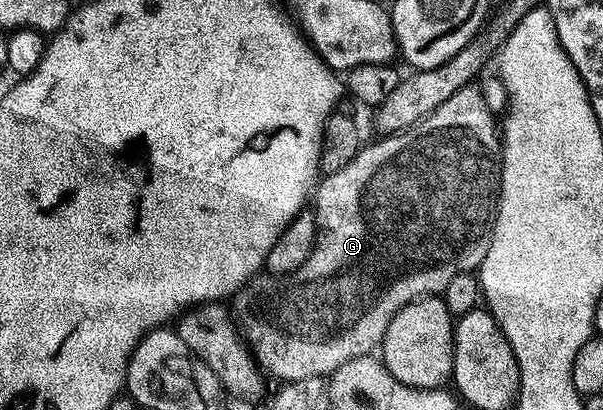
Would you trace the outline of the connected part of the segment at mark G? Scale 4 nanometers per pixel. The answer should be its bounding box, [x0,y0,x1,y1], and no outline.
[231,85,503,383]

